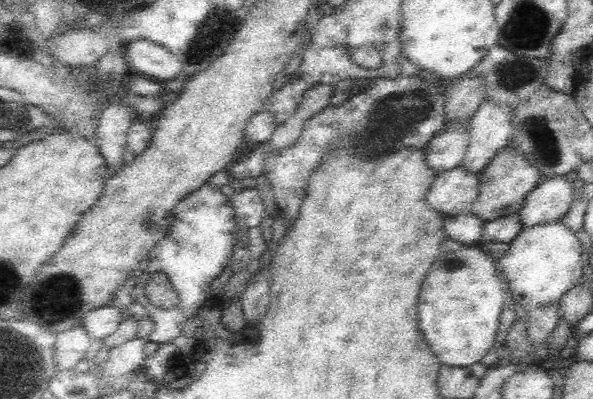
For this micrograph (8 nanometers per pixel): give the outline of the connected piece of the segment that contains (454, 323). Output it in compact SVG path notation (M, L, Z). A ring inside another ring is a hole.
M464 245L455 251L443 252L432 264L422 290L420 302L416 306L418 312L418 328L422 330L426 342L430 344L432 352L438 356L442 365L446 367L468 367L481 360L488 354L488 350L495 344L496 330L503 310L506 286L500 275L498 264L494 256L490 256L476 246Z

